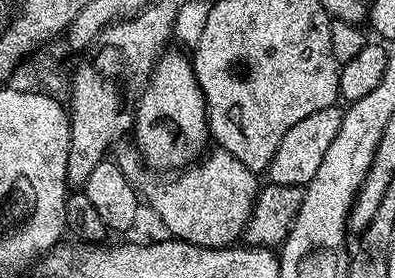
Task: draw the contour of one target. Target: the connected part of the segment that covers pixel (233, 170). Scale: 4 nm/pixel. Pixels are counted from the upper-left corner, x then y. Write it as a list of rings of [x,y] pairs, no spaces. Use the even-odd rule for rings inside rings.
[[[135,147],[122,149],[120,153],[115,153],[114,159],[128,180],[138,181],[138,192],[143,203],[147,207],[148,204],[152,207],[153,214],[164,223],[164,228],[168,231],[165,233],[169,237],[197,244],[199,248],[226,248],[235,245],[243,237],[244,227],[252,217],[252,207],[258,191],[258,183],[256,184],[258,176],[257,173],[246,170],[246,166],[242,166],[242,162],[238,162],[238,158],[234,158],[234,154],[230,154],[225,148],[217,147],[215,151],[209,151],[207,155],[189,164],[187,168],[177,171],[176,180],[161,178],[156,174],[148,174],[152,176],[144,176],[139,180],[142,157]]]

